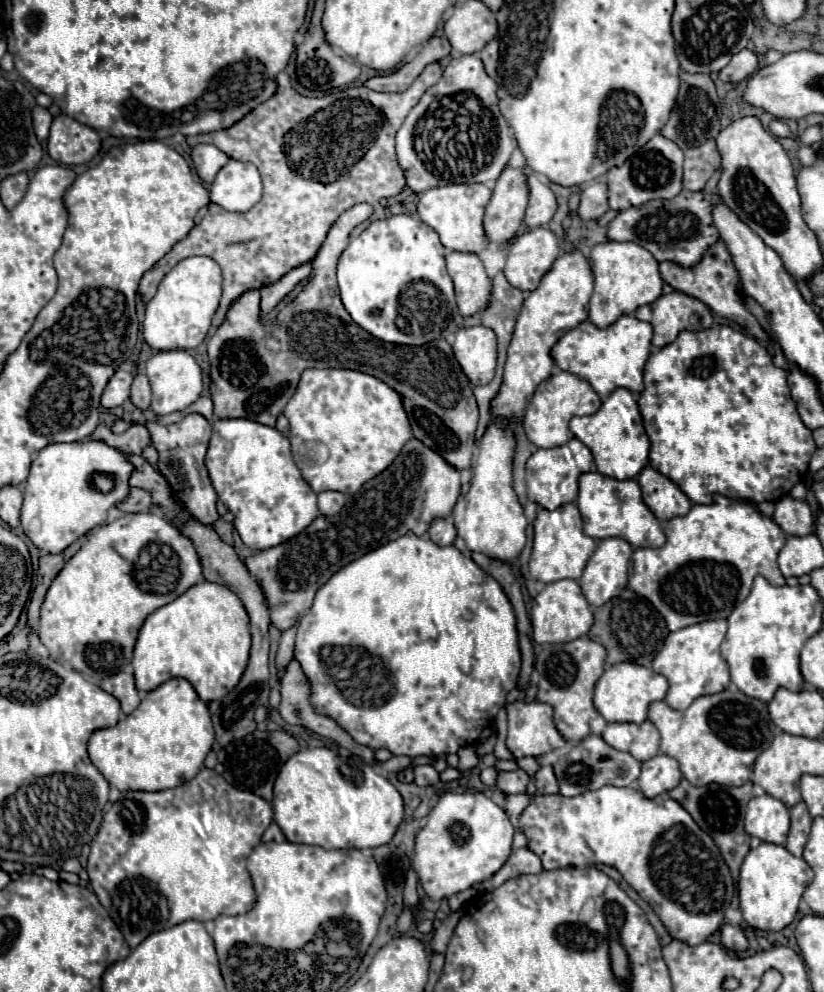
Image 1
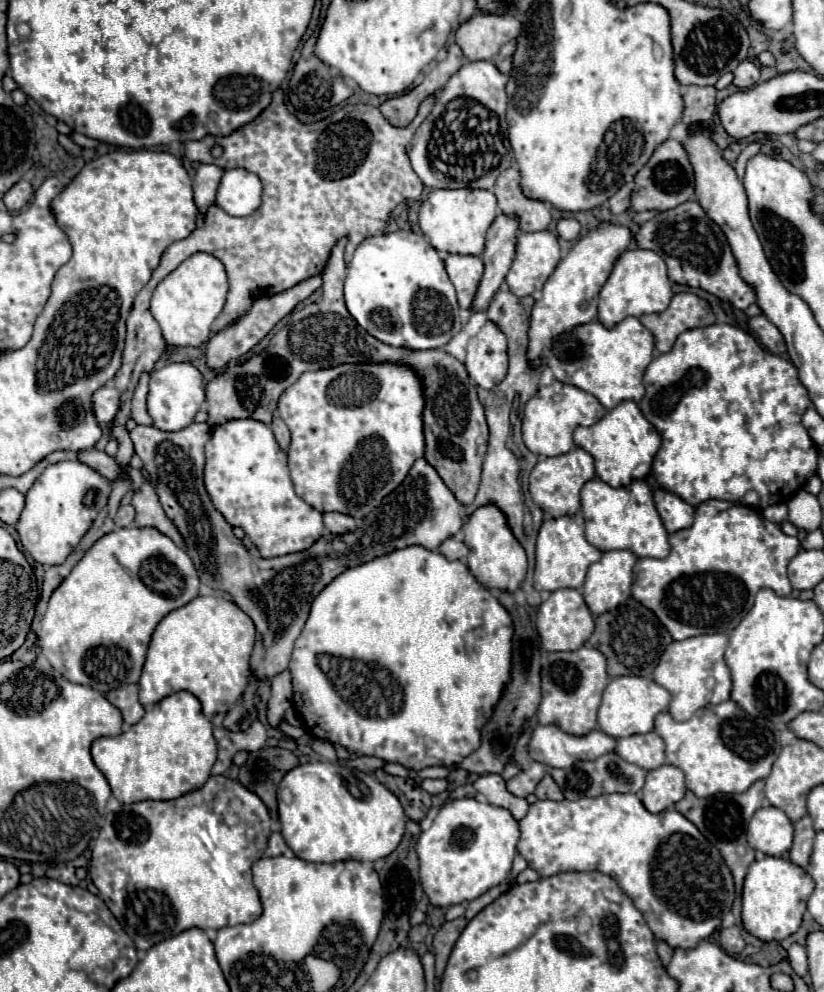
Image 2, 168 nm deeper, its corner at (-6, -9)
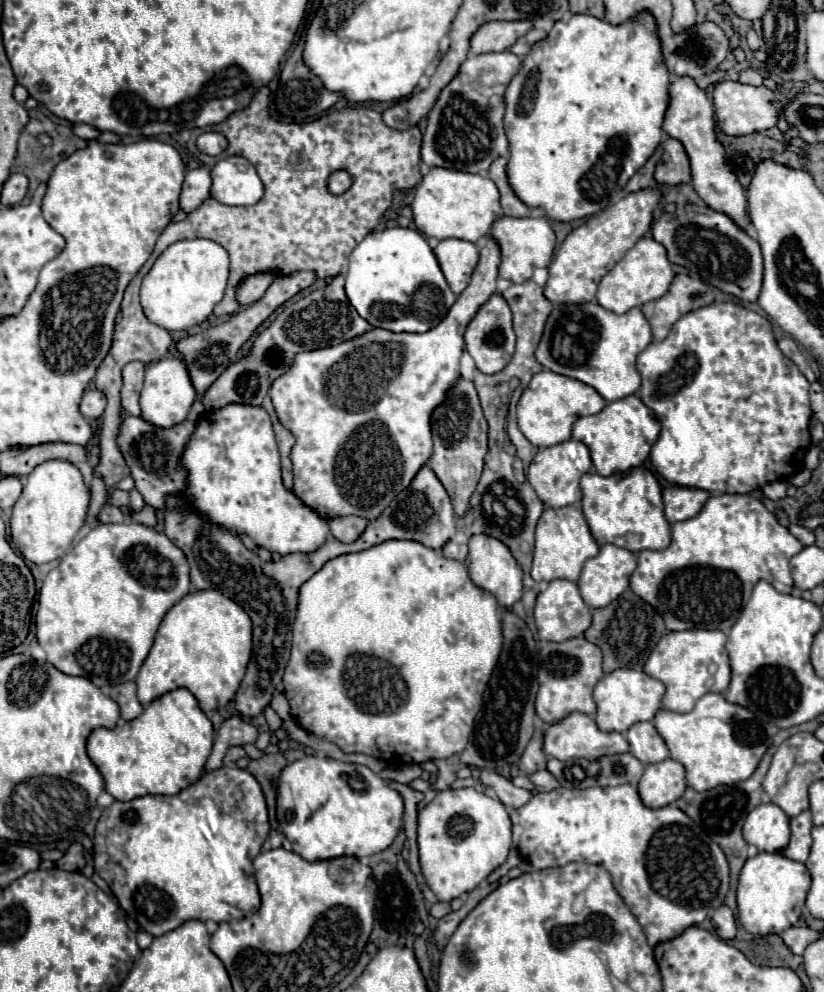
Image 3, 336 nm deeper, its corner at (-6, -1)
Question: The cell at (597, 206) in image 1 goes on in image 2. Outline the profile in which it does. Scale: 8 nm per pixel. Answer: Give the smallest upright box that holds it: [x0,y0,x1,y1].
[609,184,633,214]

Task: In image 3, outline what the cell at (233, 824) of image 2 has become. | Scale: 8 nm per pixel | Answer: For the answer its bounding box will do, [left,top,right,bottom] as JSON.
[95,766,269,936]

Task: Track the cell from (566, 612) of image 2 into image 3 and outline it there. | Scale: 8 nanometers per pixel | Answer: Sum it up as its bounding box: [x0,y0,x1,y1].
[535,580,591,642]

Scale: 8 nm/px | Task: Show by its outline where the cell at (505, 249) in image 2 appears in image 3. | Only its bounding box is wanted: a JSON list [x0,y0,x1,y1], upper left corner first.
[269,238,501,522]

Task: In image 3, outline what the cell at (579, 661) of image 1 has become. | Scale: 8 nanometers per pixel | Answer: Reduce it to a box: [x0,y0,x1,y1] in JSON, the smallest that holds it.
[535,638,601,724]

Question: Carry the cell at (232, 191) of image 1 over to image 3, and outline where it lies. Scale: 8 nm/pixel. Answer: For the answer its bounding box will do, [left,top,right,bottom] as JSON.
[211,156,263,206]

